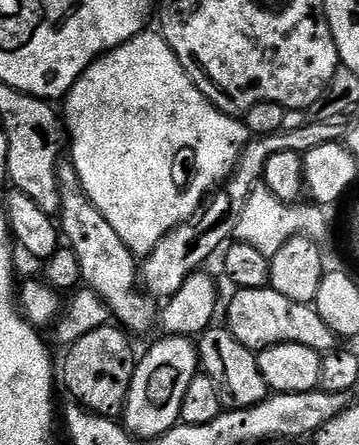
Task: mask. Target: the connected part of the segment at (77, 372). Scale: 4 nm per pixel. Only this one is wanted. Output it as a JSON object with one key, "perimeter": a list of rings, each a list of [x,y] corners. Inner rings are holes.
{"perimeter":[[[107,323],[96,327],[96,331],[88,331],[84,339],[76,339],[76,343],[65,350],[66,362],[60,365],[60,381],[66,384],[67,391],[74,396],[71,398],[82,408],[108,418],[125,409],[136,364],[136,352],[129,340],[125,329]]]}

